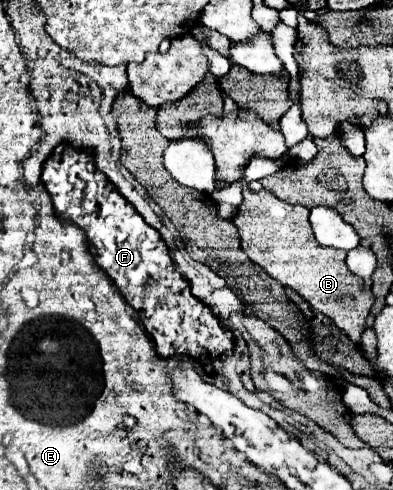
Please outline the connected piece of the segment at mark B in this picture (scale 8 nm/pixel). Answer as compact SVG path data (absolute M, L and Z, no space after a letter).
M244 186L242 194L244 200L238 206L238 214L232 222L238 228L246 256L262 266L282 286L296 290L306 302L310 302L312 308L326 314L350 336L354 344L358 344L362 332L366 330L366 318L374 304L374 296L364 280L348 270L346 252L320 246L314 240L308 222L308 208L282 202L268 190L252 192L248 186Z

